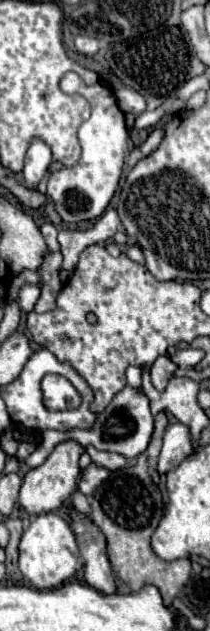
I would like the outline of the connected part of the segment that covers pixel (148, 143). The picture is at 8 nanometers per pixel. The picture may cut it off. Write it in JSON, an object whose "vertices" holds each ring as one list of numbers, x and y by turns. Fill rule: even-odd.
{"vertices":[[154,129,154,131,148,135,148,139,140,145,142,153,144,153,144,155,150,155,150,153,160,145,162,137,164,137,164,131,162,131,162,129]]}

